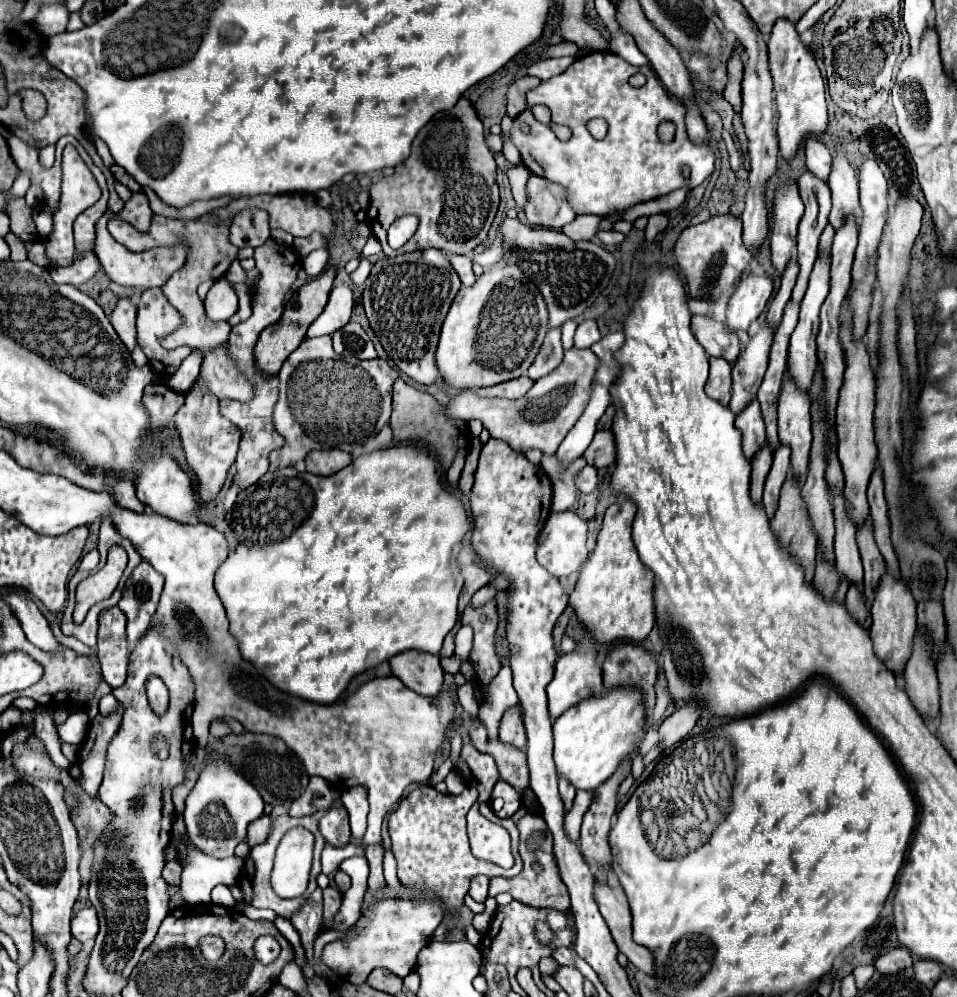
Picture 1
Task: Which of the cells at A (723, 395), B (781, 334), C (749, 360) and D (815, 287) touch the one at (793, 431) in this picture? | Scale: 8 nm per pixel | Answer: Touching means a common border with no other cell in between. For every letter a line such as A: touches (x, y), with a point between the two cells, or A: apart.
A: apart
B: touches (776, 411)
C: apart
D: touches (795, 385)

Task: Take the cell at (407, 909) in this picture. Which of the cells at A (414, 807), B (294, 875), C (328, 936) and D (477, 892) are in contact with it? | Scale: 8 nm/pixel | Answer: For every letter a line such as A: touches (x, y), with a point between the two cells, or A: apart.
A: touches (441, 904)
B: apart
C: touches (333, 941)
D: apart

